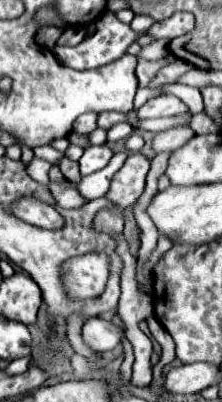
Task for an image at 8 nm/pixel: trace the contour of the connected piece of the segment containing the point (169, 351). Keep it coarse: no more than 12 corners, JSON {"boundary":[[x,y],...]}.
{"boundary":[[154,316],[146,322],[162,348],[152,369],[153,379],[163,377],[163,365],[176,357],[175,344]]}

